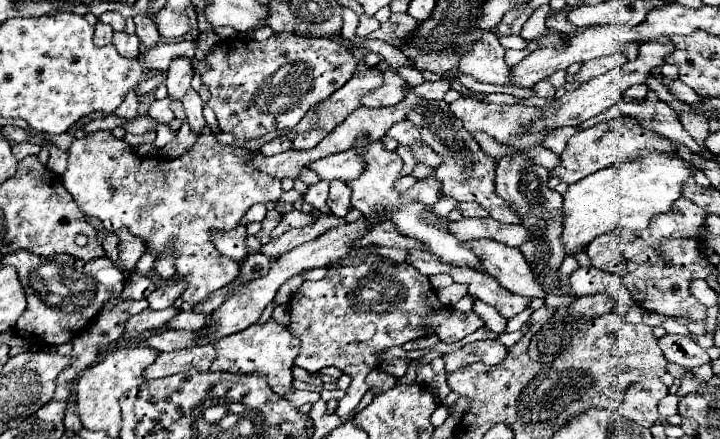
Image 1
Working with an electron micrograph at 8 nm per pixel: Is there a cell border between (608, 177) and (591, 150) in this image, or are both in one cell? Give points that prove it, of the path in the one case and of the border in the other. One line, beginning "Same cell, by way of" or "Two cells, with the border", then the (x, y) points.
Two cells, with the border (569, 185), (575, 184), (575, 182), (579, 182), (579, 180), (611, 164), (623, 162)

